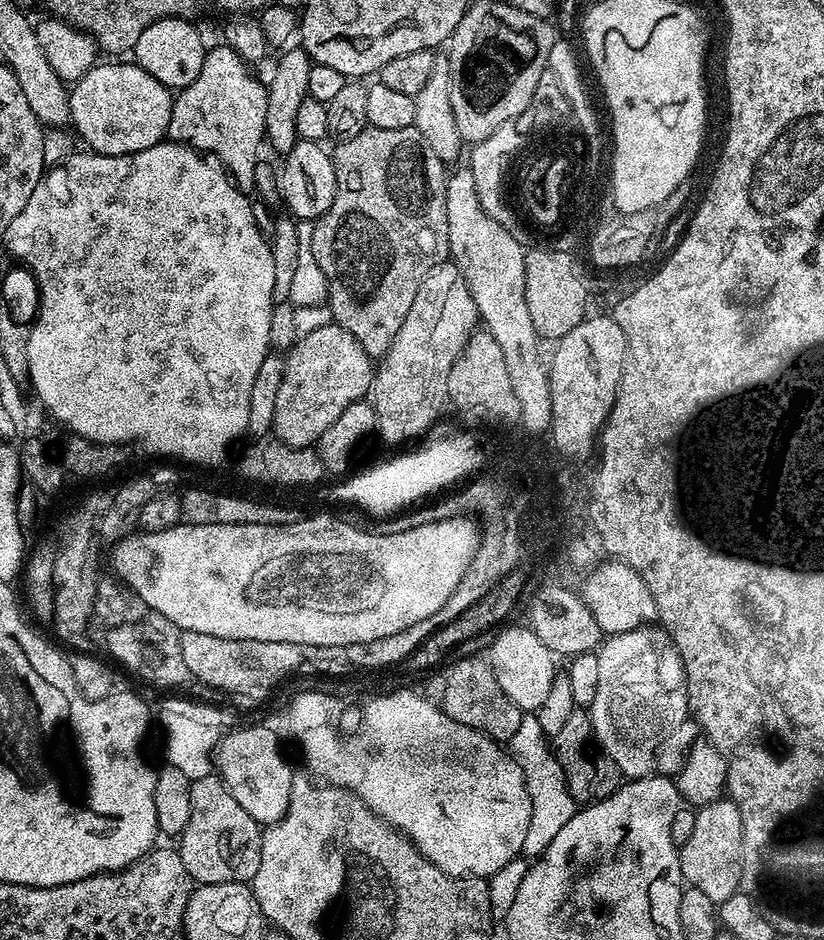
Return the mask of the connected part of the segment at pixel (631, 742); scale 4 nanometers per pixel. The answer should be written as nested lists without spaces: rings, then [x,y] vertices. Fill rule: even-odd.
[[[641,626],[629,632],[617,632],[599,645],[596,693],[590,715],[595,739],[600,739],[604,747],[601,749],[614,758],[625,777],[653,775],[655,748],[690,716],[684,658],[663,627]]]

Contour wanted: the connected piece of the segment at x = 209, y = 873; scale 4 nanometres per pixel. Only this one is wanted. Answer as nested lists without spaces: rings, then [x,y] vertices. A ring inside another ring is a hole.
[[[219,775],[192,780],[190,814],[178,837],[178,851],[189,877],[197,885],[250,882],[258,874],[263,841],[261,825],[238,806]]]

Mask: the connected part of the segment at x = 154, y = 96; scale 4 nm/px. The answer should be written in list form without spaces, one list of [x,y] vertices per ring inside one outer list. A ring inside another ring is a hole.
[[[135,62],[129,64],[97,63],[95,68],[71,85],[68,97],[68,113],[75,135],[85,140],[87,147],[94,152],[107,156],[121,156],[124,153],[146,150],[150,146],[161,143],[168,135],[170,114],[172,113],[173,89],[168,88],[154,74],[141,68]]]

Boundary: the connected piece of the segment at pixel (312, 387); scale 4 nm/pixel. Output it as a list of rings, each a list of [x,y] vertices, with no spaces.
[[[335,322],[324,325],[321,329],[311,330],[297,340],[292,353],[287,353],[284,361],[284,377],[278,386],[278,402],[274,402],[272,432],[281,444],[289,444],[291,448],[311,448],[327,428],[338,422],[346,406],[359,404],[369,395],[374,379],[374,360],[366,354],[354,334],[350,334]]]

